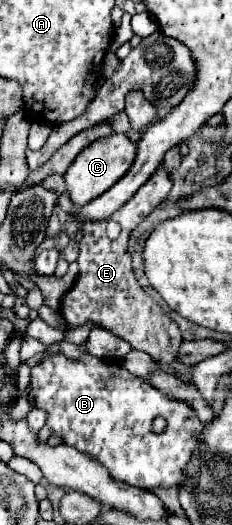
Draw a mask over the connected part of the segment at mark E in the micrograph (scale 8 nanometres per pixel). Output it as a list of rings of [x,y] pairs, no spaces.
[[[161,164],[151,174],[151,178],[135,192],[135,196],[127,204],[123,204],[119,212],[115,212],[115,216],[109,216],[107,220],[103,220],[103,224],[87,224],[87,228],[81,230],[83,240],[79,244],[81,248],[77,258],[81,272],[75,286],[61,300],[61,314],[71,326],[79,326],[91,320],[93,324],[111,330],[119,338],[127,340],[131,348],[143,350],[151,354],[153,360],[165,362],[171,368],[175,368],[177,378],[189,380],[193,366],[183,364],[177,358],[179,346],[183,342],[181,332],[177,324],[171,322],[171,318],[141,290],[131,270],[131,258],[127,256],[127,242],[131,230],[137,228],[137,224],[169,196],[171,186],[173,186],[171,174]]]

